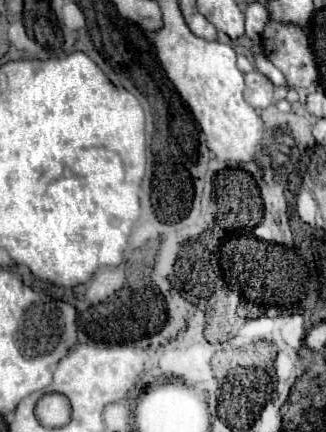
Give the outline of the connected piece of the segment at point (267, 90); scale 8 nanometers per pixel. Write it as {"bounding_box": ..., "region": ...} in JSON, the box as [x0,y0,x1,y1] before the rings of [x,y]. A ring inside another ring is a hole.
{"bounding_box":[245,70,273,110],"region":[[[253,70],[245,74],[245,100],[255,110],[263,110],[273,104],[273,82],[261,72]]]}

